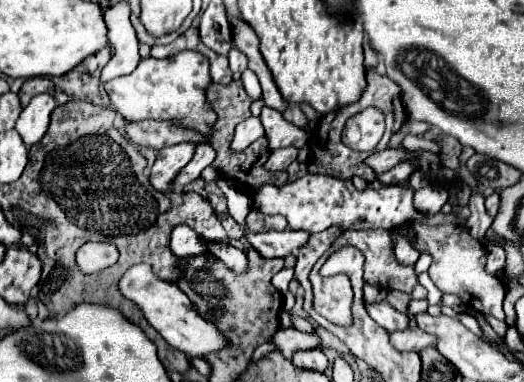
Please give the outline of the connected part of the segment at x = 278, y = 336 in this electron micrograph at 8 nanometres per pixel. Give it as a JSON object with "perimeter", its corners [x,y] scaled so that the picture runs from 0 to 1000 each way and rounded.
{"perimeter":[[[532,856],[532,872],[525,872],[525,882],[517,882],[517,898],[540,924],[540,935],[555,940],[563,919],[601,914],[609,903],[609,877],[586,877],[567,861]]]}

